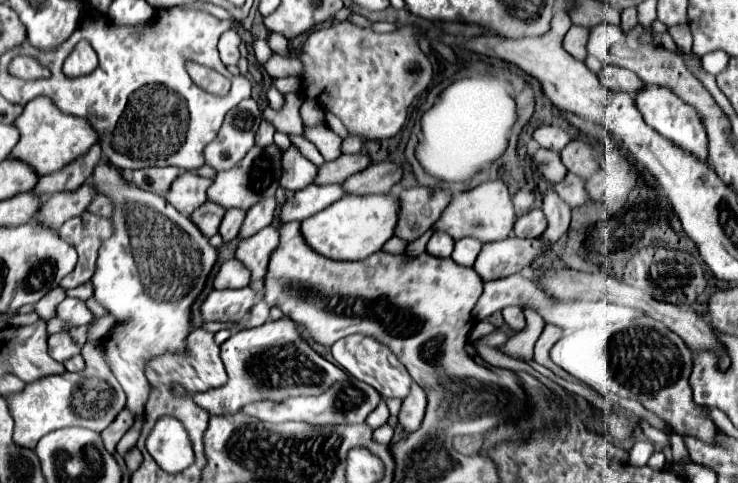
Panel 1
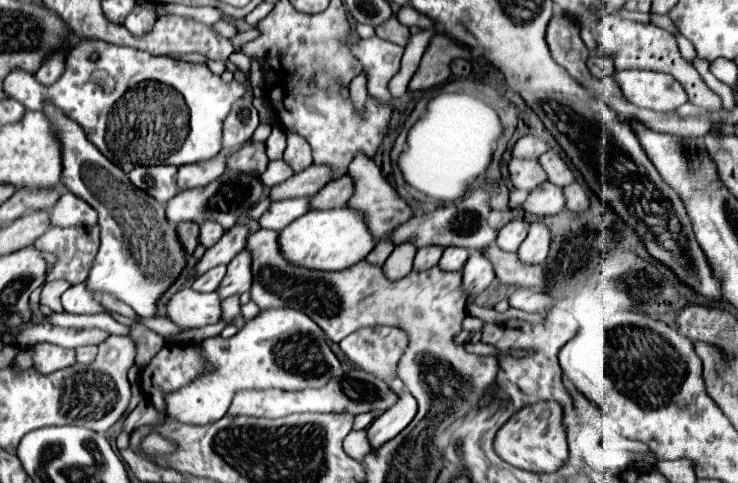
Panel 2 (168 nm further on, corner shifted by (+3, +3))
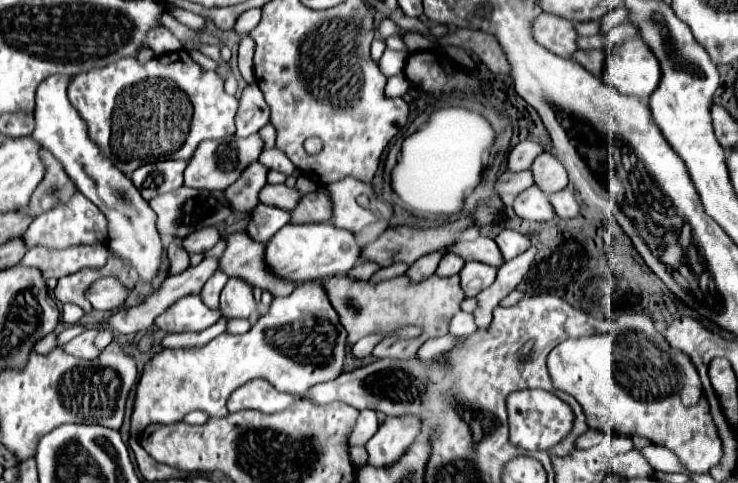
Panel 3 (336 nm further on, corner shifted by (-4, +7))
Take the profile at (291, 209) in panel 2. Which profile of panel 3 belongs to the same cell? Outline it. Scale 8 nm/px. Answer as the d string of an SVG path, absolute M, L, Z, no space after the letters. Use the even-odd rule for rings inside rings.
M258 204L250 214L250 222L246 230L248 236L252 236L252 240L268 242L284 224L288 224L288 220L290 220L290 212L284 212L274 206Z

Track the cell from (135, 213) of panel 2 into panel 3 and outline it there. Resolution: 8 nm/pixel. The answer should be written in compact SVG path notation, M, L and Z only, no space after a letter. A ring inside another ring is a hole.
M50 76L38 86L38 104L34 110L36 128L30 136L62 162L68 176L76 182L76 188L104 212L108 218L110 250L128 260L136 268L140 280L148 282L156 276L162 258L162 240L156 230L156 214L134 188L130 178L122 174L88 138L84 120L80 120L78 112L68 100L68 84L70 80L66 76Z

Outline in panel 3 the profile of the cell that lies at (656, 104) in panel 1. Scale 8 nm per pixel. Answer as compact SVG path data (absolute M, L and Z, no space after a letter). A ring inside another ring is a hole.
M632 38L622 44L616 44L614 48L606 48L604 80L618 88L622 94L634 94L642 100L648 100L648 96L656 90L656 84L660 80L660 66L652 50L640 38Z

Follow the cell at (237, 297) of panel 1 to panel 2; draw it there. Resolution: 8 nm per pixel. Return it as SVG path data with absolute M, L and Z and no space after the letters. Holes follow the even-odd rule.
M183 288L167 304L169 320L183 328L201 328L221 320L221 296Z

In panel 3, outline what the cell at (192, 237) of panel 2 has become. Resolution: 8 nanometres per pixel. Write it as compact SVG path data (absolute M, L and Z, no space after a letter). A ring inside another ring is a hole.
M174 240L170 246L168 246L168 276L174 276L174 274L180 274L188 268L190 264L190 254L180 246L180 240Z

